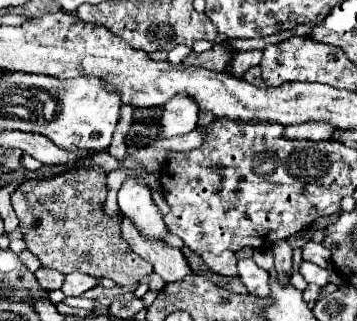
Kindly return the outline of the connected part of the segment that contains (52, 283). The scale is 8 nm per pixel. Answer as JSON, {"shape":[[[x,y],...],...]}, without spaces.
{"shape":[[[39,268],[39,270],[35,272],[35,278],[37,278],[37,282],[41,284],[43,290],[59,290],[65,276],[63,276],[61,272],[57,272],[57,270]]]}

